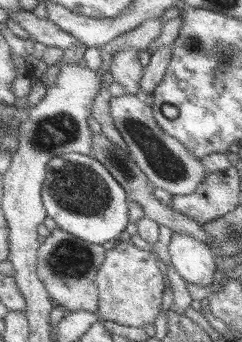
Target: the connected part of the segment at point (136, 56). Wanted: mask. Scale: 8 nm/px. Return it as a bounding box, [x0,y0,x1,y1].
[110,47,146,95]

